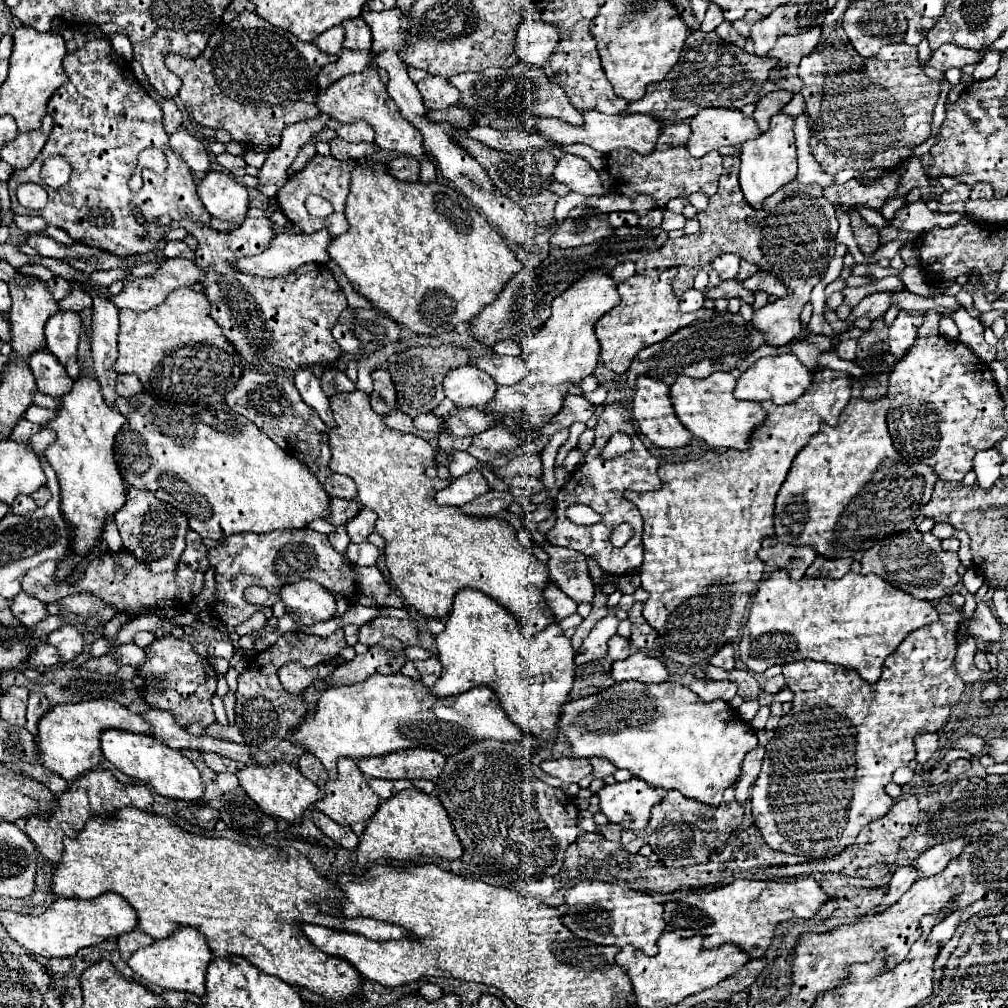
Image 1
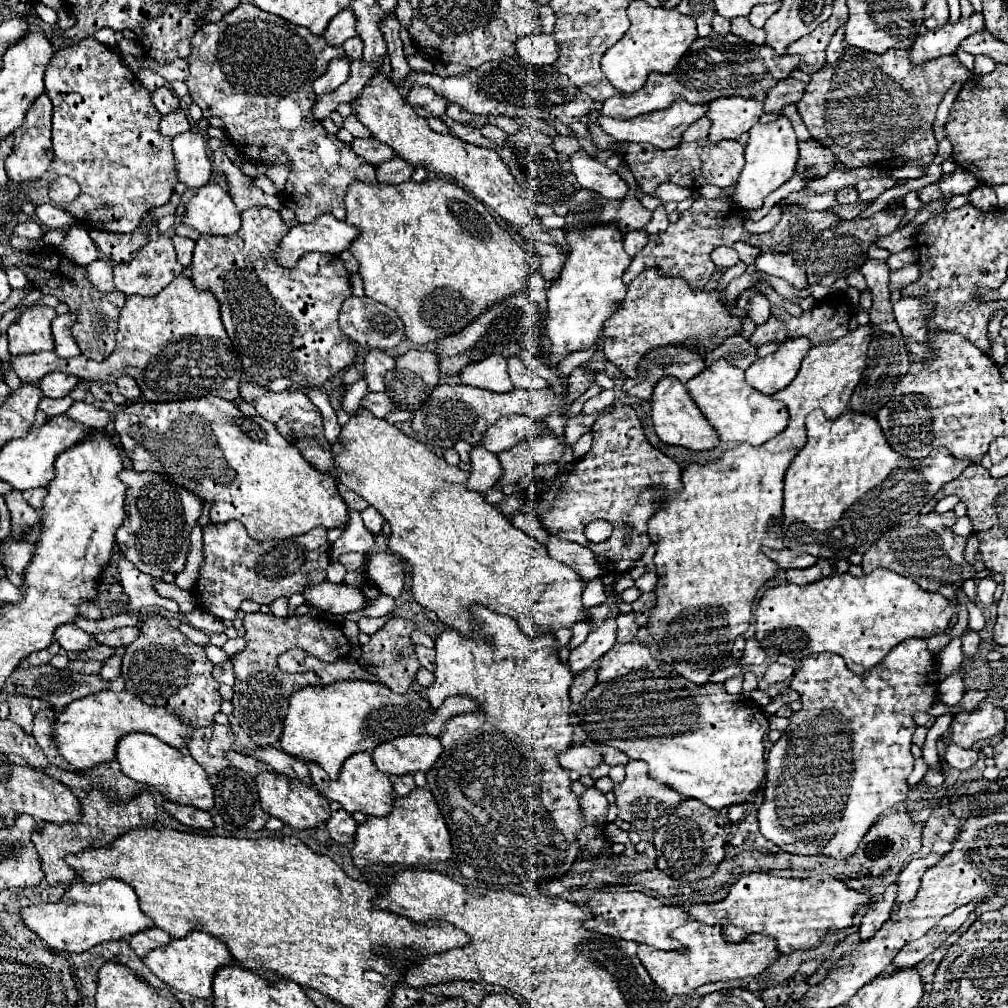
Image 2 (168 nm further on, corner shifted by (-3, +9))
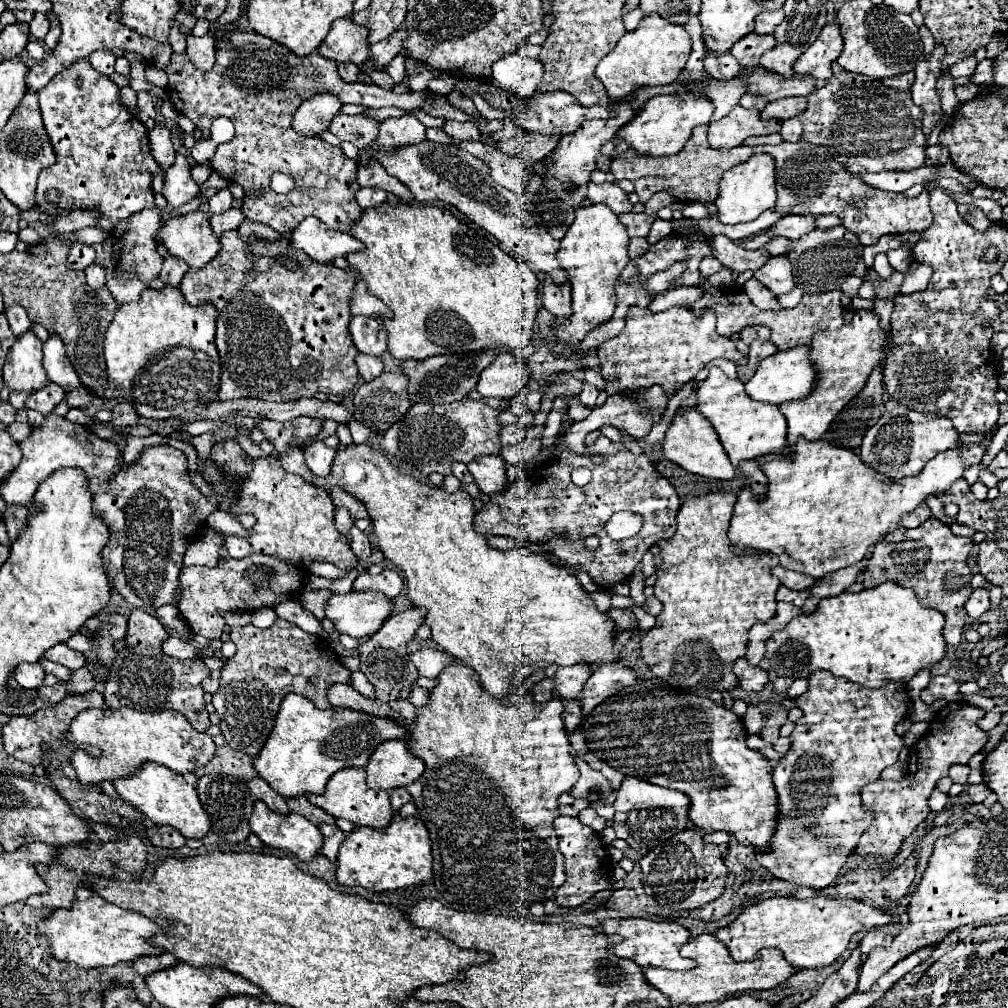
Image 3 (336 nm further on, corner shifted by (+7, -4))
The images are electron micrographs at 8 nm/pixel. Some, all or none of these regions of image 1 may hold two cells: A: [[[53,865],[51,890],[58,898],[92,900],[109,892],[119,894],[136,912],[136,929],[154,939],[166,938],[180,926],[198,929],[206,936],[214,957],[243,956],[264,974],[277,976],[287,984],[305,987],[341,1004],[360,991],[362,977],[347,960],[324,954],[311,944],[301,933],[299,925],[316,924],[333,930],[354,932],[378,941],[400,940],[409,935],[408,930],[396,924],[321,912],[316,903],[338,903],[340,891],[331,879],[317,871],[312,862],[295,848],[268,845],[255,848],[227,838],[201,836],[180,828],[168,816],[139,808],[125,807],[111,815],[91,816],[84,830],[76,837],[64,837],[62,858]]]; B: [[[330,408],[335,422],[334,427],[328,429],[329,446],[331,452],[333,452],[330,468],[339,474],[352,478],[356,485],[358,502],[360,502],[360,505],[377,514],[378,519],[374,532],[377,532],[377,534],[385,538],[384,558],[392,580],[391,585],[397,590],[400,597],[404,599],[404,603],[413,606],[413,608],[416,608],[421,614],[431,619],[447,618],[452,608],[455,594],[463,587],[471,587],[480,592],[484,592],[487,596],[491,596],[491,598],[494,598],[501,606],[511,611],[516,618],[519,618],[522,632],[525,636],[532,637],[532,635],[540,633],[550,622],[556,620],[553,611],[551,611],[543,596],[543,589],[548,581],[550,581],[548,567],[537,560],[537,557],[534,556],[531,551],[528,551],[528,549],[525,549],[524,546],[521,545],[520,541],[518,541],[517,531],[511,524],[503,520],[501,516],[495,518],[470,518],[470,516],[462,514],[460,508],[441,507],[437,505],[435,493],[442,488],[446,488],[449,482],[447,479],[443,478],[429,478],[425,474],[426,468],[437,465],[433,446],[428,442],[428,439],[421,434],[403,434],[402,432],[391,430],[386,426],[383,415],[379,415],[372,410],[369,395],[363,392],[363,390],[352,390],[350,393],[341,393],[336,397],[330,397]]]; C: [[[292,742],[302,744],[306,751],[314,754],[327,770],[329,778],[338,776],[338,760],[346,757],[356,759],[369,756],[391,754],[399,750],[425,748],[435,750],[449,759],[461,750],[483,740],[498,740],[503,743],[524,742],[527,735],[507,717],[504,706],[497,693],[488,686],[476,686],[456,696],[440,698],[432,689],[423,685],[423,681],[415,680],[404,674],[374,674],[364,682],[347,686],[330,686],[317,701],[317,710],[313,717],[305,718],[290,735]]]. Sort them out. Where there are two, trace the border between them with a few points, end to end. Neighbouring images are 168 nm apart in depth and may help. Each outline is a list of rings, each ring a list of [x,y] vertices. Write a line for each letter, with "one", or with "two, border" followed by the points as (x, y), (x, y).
A: one
B: one
C: one

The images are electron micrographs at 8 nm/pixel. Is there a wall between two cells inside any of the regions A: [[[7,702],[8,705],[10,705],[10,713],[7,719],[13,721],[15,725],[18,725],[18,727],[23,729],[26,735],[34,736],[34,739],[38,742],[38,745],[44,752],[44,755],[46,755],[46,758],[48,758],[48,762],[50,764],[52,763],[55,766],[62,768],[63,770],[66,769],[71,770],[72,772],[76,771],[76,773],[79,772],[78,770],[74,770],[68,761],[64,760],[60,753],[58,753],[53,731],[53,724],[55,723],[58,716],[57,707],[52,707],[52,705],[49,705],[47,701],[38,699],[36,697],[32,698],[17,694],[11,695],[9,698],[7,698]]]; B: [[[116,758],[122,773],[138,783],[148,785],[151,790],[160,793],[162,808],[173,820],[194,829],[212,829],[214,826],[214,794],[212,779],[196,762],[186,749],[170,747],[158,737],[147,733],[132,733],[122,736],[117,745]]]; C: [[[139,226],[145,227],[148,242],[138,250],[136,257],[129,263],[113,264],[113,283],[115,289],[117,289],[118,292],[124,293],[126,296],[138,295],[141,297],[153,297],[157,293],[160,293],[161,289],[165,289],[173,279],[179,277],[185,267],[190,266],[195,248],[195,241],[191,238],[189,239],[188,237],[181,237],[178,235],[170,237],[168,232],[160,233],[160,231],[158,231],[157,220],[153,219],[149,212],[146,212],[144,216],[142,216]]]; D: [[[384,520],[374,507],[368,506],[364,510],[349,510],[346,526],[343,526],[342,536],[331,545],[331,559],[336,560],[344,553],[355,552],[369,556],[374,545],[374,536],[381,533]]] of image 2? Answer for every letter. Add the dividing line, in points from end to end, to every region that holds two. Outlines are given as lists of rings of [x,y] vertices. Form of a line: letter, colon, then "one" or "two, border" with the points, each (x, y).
A: two, border (56, 709), (43, 708), (33, 717), (32, 735)
B: two, border (163, 800), (167, 799), (175, 803), (194, 806), (202, 810), (208, 810), (211, 813)
C: two, border (171, 237), (176, 259), (184, 267)
D: two, border (361, 510), (360, 516), (363, 525), (373, 536)

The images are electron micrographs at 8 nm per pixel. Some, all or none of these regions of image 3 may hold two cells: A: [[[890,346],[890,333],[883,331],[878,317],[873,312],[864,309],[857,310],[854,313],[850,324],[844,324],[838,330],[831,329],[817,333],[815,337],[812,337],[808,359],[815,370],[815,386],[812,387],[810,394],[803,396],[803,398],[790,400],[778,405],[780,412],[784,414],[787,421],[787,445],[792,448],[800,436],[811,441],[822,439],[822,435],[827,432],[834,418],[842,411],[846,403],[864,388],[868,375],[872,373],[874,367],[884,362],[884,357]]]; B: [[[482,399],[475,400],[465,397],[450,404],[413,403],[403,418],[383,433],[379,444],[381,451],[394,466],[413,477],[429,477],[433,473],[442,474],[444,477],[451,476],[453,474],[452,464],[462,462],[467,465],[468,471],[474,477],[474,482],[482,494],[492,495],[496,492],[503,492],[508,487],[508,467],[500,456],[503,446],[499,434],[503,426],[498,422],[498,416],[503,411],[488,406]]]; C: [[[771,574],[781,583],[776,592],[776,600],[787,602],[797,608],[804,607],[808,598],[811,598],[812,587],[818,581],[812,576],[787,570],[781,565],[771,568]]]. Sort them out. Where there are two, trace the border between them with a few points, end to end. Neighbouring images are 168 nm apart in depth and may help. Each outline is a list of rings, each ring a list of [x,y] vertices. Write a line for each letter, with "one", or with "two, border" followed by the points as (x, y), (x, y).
A: one
B: two, border (499, 456), (476, 456), (467, 465)
C: two, border (781, 585), (792, 589), (811, 588)

